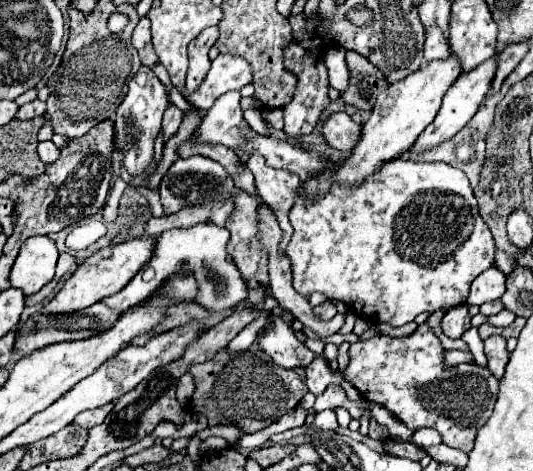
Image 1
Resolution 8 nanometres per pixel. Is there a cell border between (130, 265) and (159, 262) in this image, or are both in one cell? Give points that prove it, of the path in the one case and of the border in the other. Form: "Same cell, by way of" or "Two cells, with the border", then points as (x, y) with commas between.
Two cells, with the border (103, 301), (108, 296), (120, 292), (140, 271), (140, 268), (143, 268), (144, 264), (148, 263), (154, 249), (154, 238)

